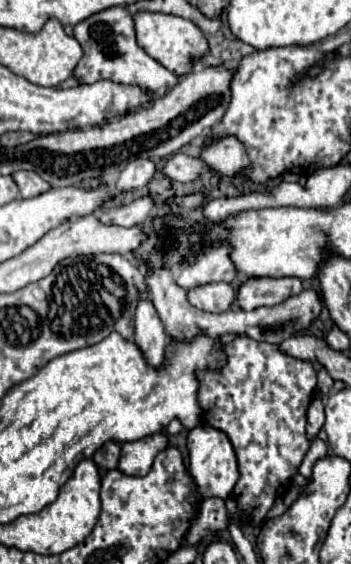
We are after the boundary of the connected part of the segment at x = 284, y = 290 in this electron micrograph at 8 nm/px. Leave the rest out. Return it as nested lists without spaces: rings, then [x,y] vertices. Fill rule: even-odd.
[[[259,278],[247,280],[239,288],[235,298],[237,306],[243,310],[253,310],[259,306],[275,306],[285,302],[289,296],[295,296],[303,290],[299,278]]]

